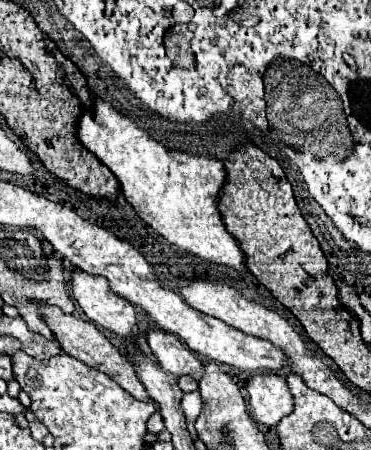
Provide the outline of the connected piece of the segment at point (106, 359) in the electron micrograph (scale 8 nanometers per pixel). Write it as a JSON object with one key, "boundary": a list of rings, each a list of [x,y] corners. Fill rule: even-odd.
{"boundary":[[[38,304],[40,308],[40,316],[44,318],[44,322],[48,324],[48,328],[52,330],[52,334],[56,336],[56,340],[62,344],[64,352],[68,352],[70,356],[76,356],[80,362],[108,374],[118,386],[122,386],[128,394],[132,394],[136,400],[150,400],[148,398],[148,392],[144,390],[142,382],[138,380],[136,372],[134,372],[134,366],[130,364],[130,360],[118,352],[118,348],[114,348],[110,344],[110,340],[90,322],[86,322],[84,318],[80,316],[72,316],[72,314],[64,314],[60,308],[56,306],[48,306],[48,304]]]}

